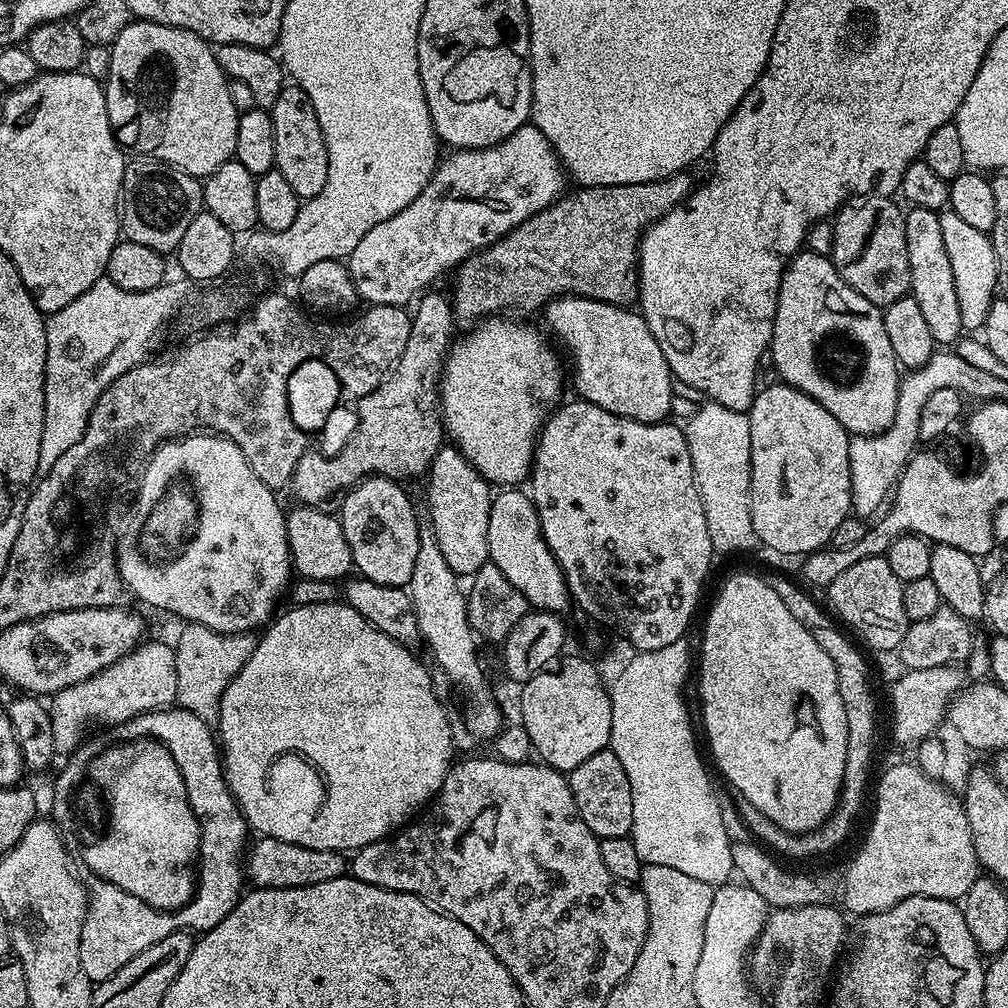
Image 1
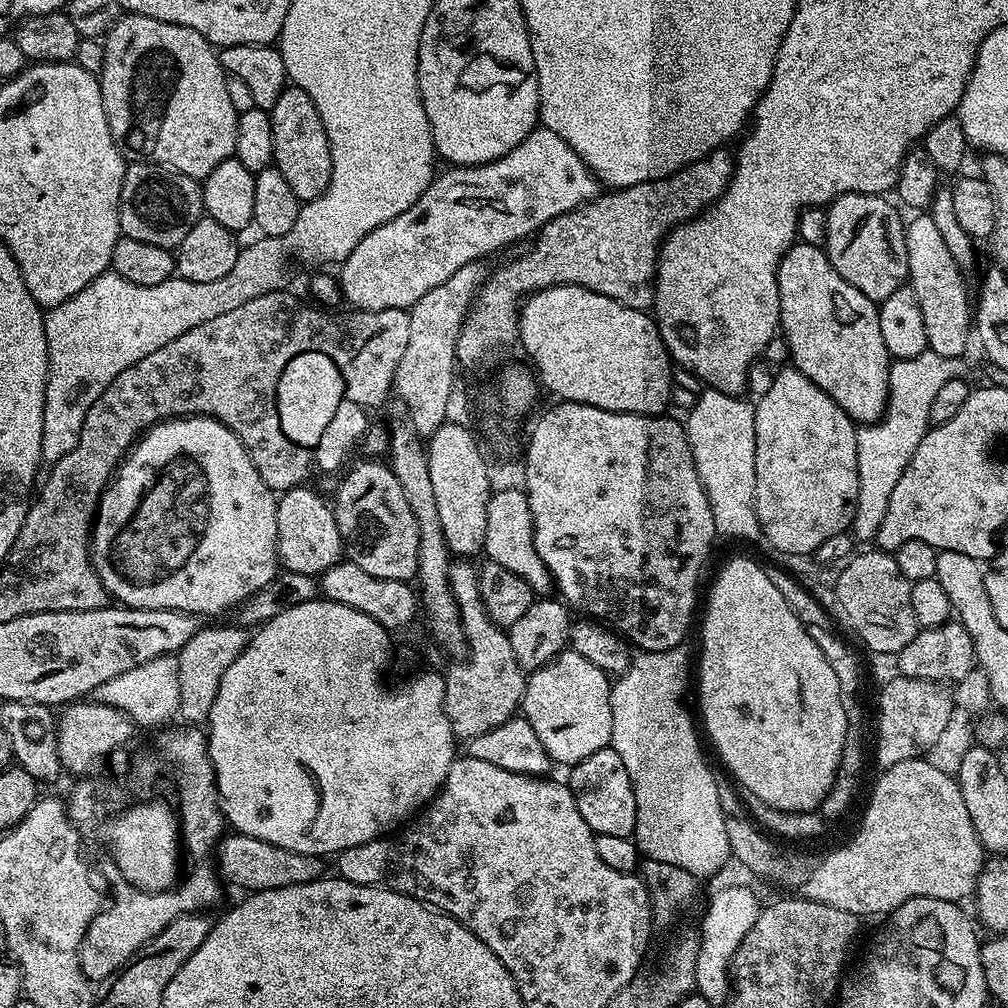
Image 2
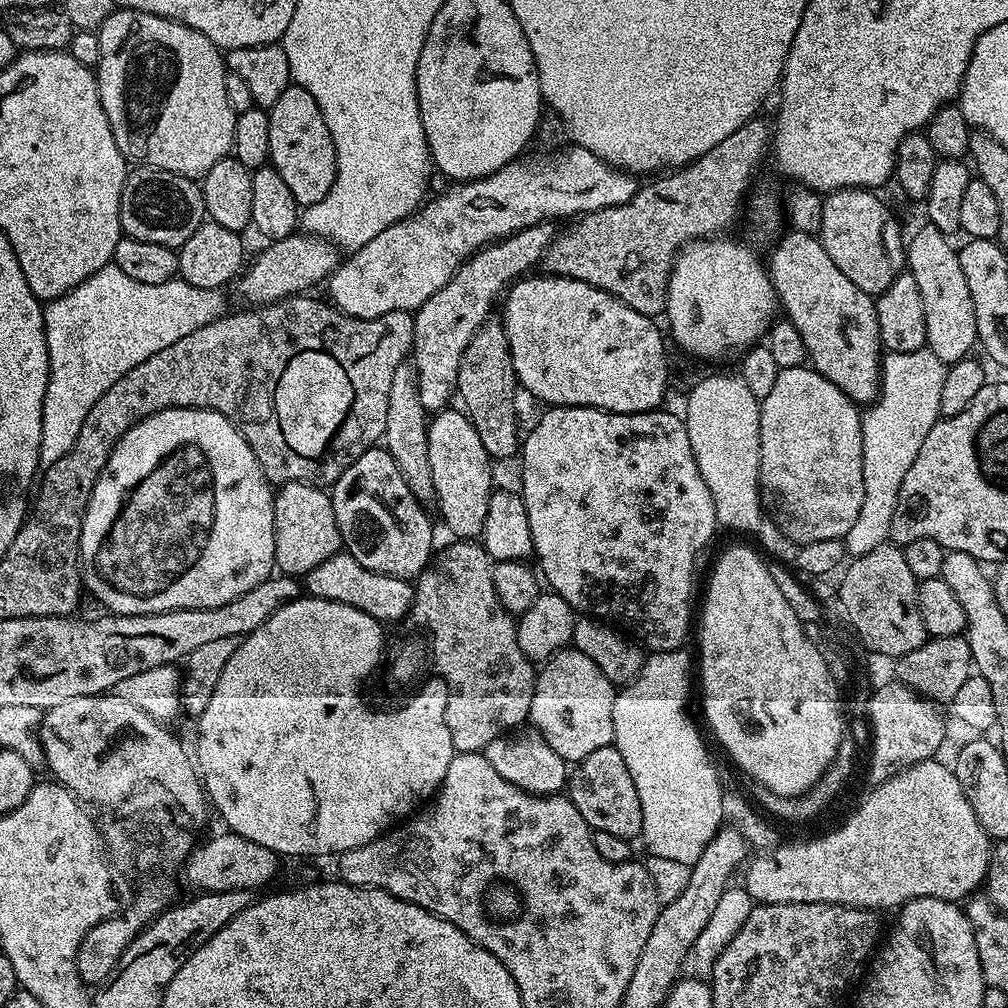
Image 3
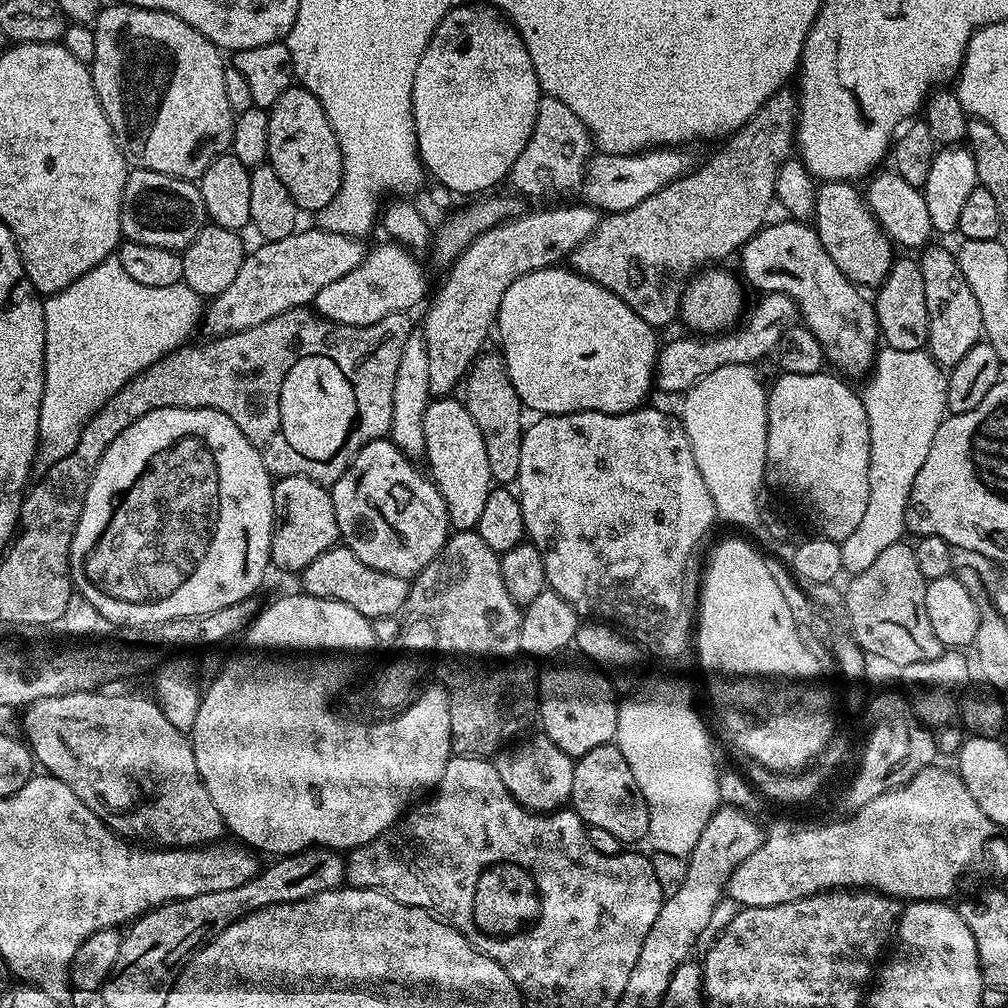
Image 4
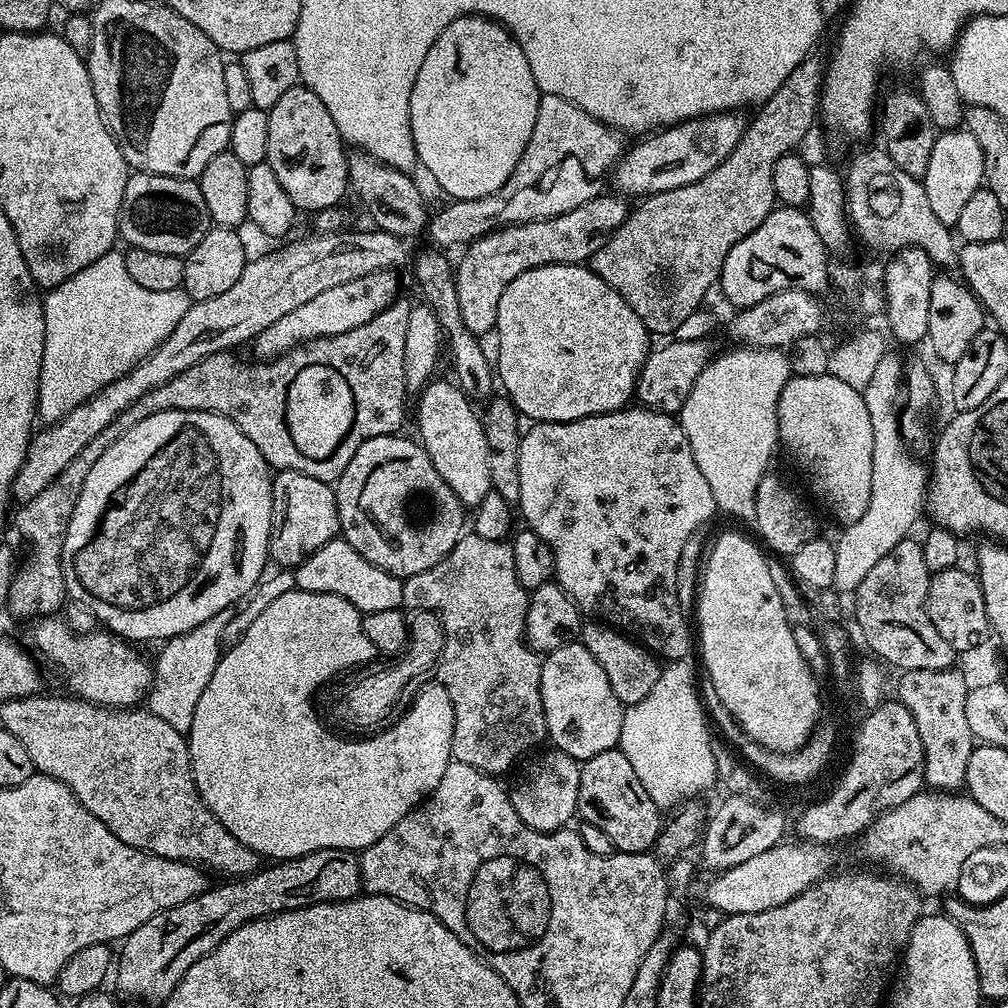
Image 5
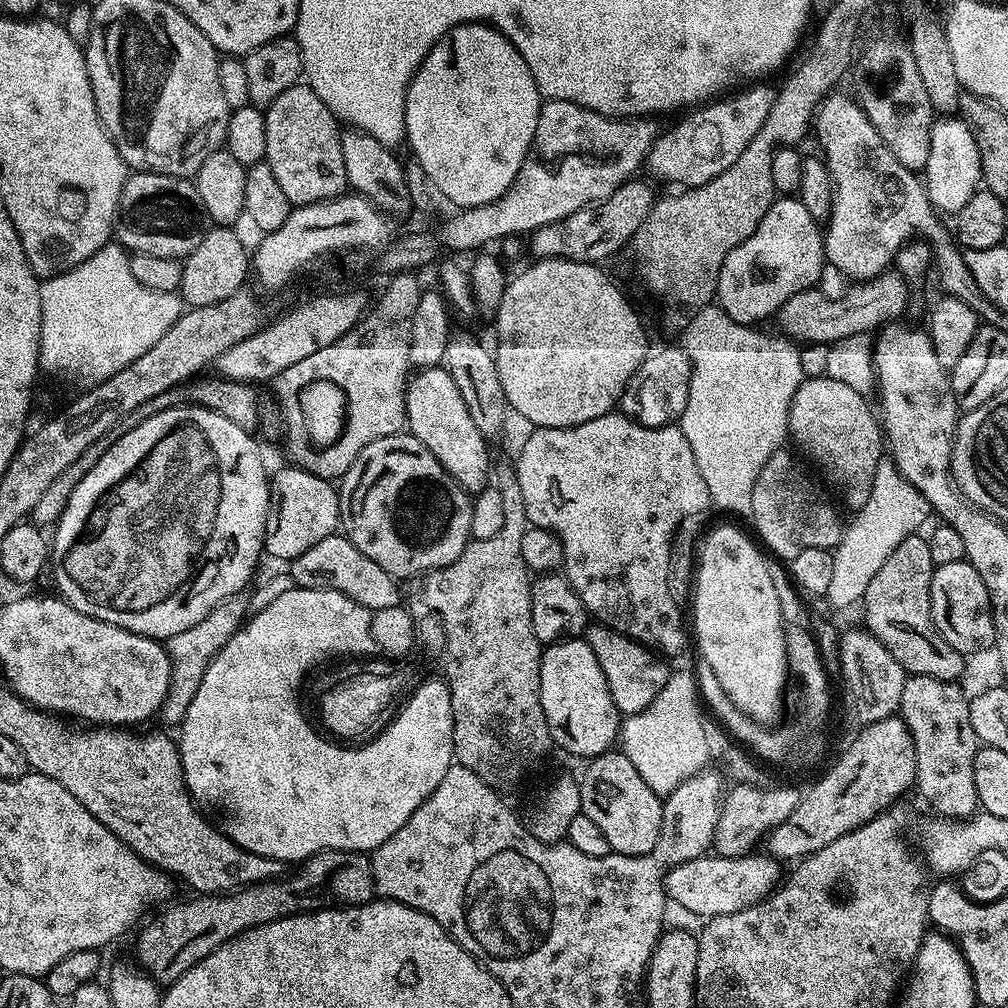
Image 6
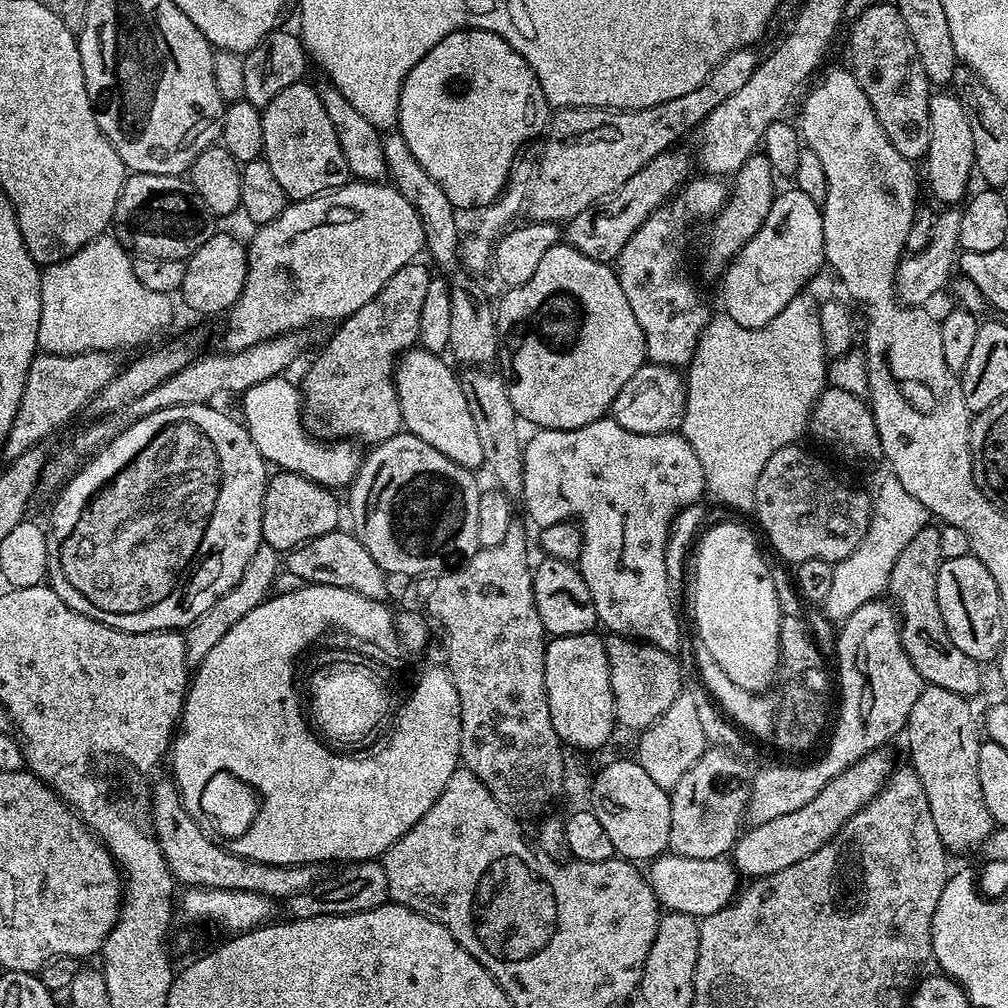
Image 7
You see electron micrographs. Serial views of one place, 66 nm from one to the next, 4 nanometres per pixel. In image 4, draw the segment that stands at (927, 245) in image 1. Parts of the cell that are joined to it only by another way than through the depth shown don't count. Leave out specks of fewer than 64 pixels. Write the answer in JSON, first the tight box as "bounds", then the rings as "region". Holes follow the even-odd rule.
{"bounds":[919,246,984,366],"region":[[[928,246],[919,253],[922,282],[926,285],[926,314],[930,318],[927,351],[941,366],[962,362],[966,350],[981,343],[984,335],[982,310],[978,310],[978,298],[970,291],[966,278],[958,266],[955,255],[944,248]]]}

